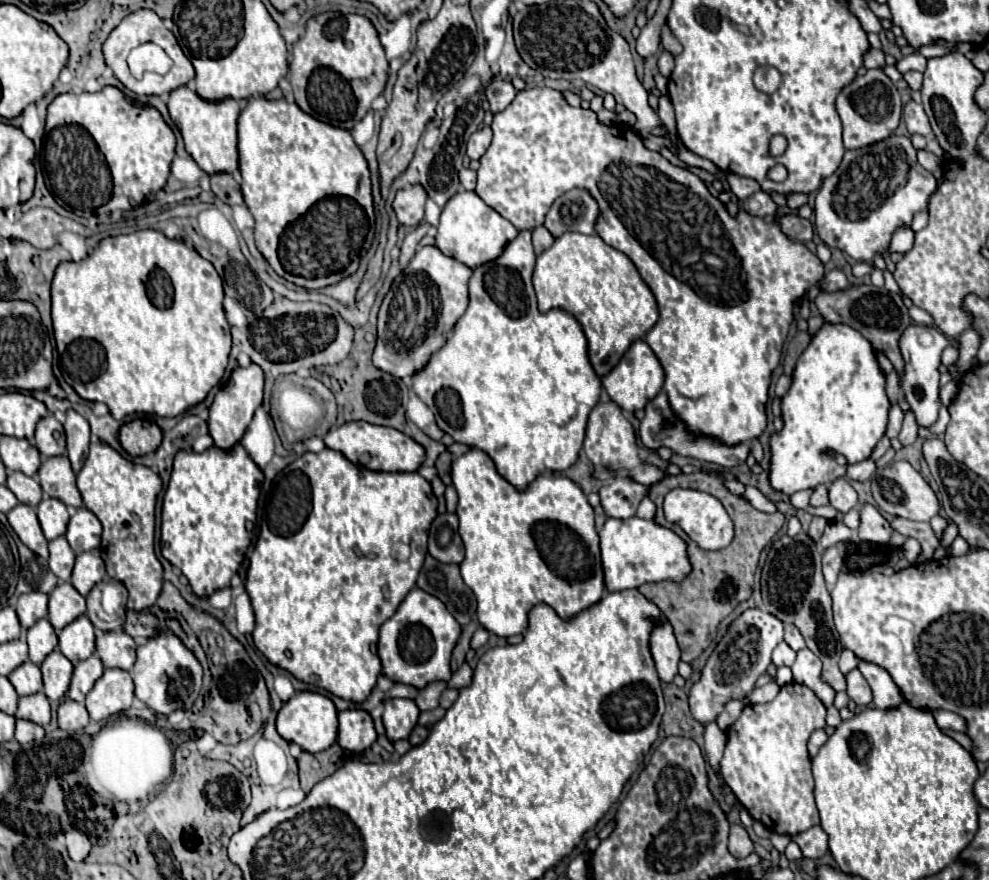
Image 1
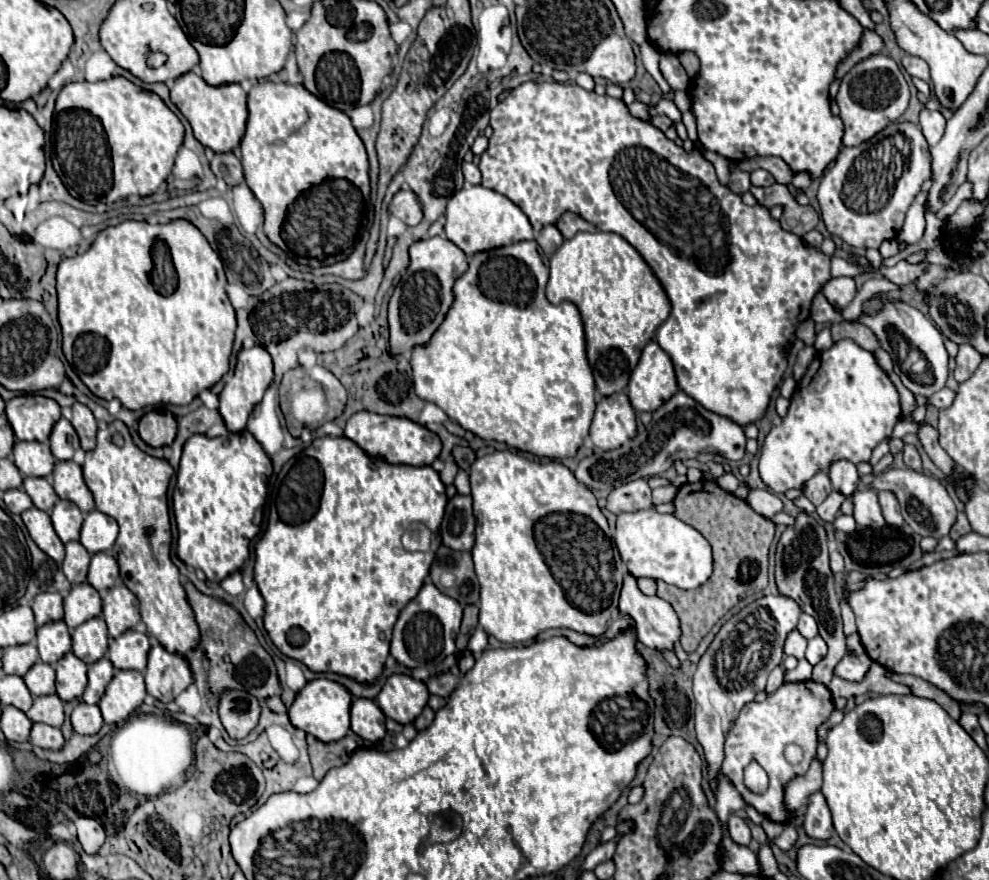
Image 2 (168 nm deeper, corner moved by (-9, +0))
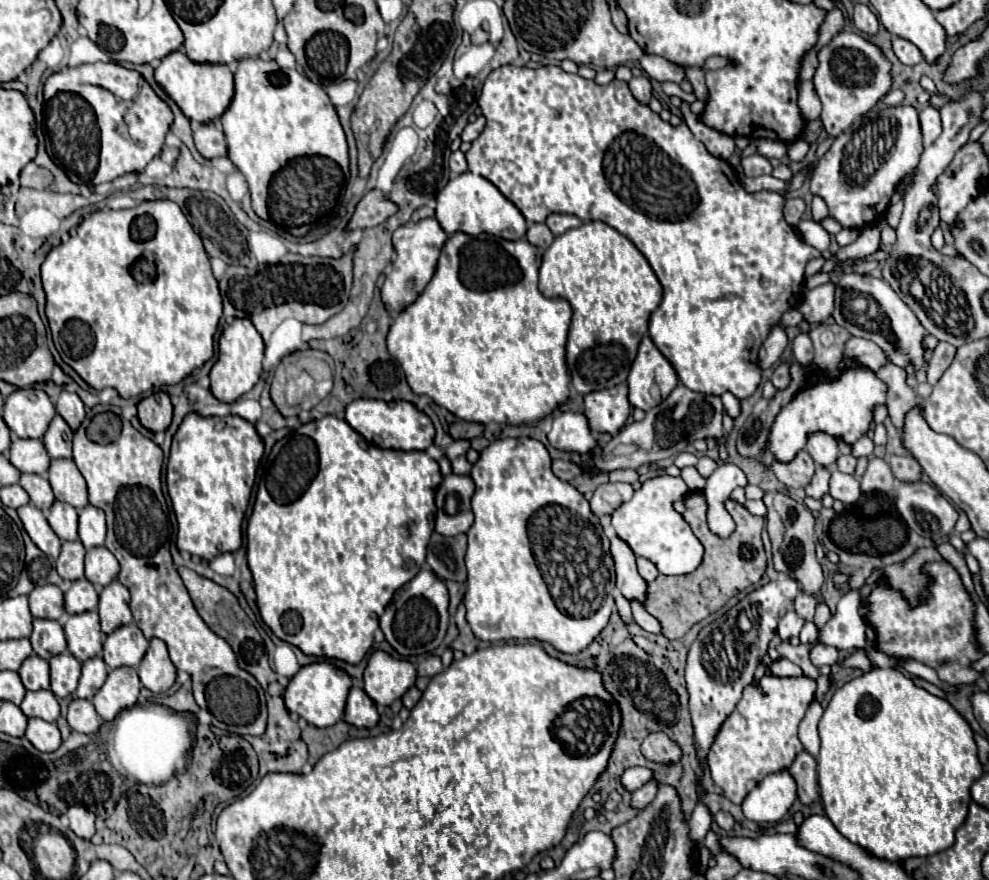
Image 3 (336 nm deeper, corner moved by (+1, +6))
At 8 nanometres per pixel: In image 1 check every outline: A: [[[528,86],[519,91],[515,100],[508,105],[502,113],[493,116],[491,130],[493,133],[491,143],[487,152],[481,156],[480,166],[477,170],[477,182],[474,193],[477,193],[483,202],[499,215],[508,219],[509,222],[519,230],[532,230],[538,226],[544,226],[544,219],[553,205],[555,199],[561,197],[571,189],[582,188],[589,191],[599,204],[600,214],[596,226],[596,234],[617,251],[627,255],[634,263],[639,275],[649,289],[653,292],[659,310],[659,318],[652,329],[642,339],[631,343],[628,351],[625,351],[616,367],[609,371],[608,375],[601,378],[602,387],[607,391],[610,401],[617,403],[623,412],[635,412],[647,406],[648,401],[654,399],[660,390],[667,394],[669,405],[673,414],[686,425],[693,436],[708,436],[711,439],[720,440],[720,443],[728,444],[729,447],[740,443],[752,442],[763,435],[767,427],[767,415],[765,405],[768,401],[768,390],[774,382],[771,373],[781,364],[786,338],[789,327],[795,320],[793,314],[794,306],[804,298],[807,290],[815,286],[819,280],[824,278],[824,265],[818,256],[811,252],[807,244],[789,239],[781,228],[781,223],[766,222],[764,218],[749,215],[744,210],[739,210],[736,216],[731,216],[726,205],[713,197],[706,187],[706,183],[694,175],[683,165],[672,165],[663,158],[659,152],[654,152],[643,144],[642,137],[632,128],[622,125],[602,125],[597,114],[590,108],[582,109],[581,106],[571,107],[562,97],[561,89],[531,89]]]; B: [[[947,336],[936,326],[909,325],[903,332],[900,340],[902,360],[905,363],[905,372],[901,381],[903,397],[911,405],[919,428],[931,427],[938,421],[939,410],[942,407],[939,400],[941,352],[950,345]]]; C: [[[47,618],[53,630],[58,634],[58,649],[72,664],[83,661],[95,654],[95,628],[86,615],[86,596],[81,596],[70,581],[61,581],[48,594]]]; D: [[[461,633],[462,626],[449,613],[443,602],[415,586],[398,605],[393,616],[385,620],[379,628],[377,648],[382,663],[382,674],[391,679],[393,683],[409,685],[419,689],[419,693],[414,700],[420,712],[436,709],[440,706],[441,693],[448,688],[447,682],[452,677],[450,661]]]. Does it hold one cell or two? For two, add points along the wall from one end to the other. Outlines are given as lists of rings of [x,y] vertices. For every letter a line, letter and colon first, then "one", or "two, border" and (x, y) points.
A: two, border (644, 338), (644, 342), (655, 355), (662, 368), (664, 375), (662, 389)
B: one
C: two, border (85, 614), (81, 614), (71, 620), (57, 633)
D: two, border (446, 682), (444, 680), (436, 680), (426, 684), (419, 690)

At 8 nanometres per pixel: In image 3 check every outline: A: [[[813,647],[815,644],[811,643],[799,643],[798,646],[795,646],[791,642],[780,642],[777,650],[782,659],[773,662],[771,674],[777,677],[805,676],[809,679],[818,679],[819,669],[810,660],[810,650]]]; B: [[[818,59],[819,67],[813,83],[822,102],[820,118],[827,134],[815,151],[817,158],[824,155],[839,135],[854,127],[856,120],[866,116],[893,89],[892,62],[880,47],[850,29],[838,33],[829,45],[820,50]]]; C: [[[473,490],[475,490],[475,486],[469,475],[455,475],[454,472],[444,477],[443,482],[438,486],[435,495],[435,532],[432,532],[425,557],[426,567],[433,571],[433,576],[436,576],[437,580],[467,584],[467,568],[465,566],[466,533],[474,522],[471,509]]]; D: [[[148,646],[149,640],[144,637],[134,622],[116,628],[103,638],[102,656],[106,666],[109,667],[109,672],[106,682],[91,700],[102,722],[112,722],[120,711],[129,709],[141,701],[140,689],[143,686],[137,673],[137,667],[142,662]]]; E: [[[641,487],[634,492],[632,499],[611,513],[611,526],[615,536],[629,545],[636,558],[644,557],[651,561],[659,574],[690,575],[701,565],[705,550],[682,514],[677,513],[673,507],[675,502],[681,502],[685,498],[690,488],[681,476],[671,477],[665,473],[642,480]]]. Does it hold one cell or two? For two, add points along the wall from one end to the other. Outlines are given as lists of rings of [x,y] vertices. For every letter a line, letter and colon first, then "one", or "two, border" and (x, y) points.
A: two, border (782, 658), (791, 660), (801, 670), (803, 675)
B: one
C: two, border (435, 532), (439, 532), (444, 536), (465, 534)
D: two, border (136, 668), (124, 665), (109, 670)
E: one

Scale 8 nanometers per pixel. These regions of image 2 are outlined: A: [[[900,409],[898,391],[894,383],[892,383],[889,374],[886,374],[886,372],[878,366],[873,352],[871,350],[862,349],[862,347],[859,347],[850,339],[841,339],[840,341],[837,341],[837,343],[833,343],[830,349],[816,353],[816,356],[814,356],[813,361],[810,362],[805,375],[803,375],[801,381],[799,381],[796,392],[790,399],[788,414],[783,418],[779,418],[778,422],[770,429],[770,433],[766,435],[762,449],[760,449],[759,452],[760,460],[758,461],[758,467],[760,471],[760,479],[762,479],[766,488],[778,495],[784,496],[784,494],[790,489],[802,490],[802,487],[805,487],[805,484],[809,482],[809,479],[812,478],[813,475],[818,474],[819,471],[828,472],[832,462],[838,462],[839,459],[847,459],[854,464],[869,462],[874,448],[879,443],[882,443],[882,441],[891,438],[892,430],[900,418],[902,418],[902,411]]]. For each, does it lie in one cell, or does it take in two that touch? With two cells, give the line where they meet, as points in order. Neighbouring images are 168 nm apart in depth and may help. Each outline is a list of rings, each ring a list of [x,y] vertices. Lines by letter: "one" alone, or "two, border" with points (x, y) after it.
A: one

